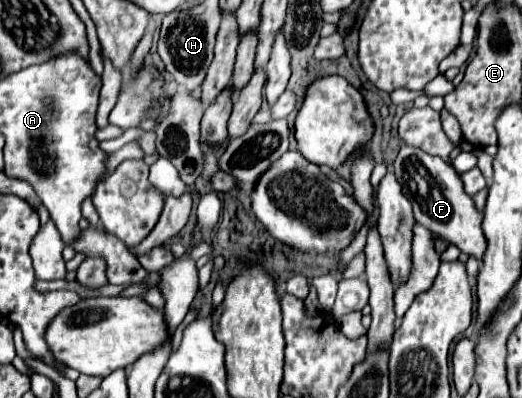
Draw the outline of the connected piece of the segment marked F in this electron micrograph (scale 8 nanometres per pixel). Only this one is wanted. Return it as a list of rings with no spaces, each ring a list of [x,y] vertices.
[[[402,145],[396,161],[394,161],[396,181],[402,185],[404,197],[412,203],[414,219],[440,235],[448,243],[460,247],[466,255],[476,255],[478,261],[486,251],[486,239],[482,233],[482,211],[476,209],[474,199],[464,193],[464,185],[456,169],[438,155],[430,155],[418,147]]]

